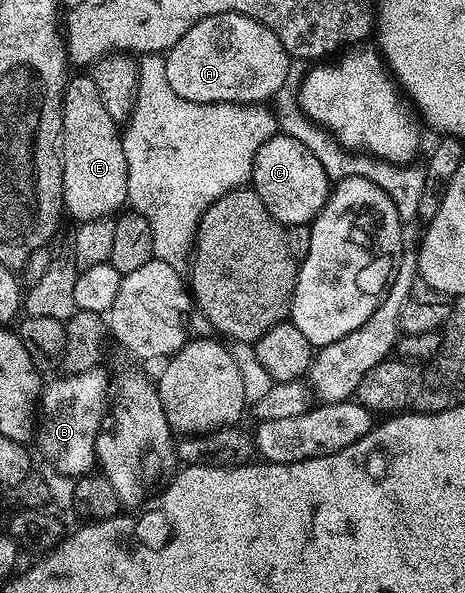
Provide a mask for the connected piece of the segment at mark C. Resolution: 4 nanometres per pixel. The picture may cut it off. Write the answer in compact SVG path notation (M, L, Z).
M277 132L276 136L266 139L258 147L258 155L252 164L250 188L256 192L258 199L266 203L266 211L274 215L281 225L307 225L319 215L330 192L330 182L322 163L314 159L314 151L298 139L287 137Z

